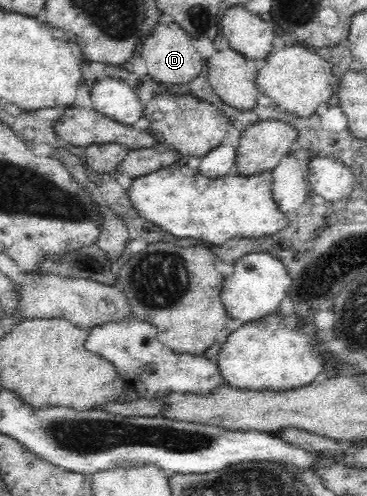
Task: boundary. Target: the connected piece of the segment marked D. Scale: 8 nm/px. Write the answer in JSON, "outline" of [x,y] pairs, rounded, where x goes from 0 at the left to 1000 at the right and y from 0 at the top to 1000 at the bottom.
{"outline":[[[466,46],[460,52],[425,50],[411,67],[390,81],[384,115],[392,117],[403,137],[403,151],[425,169],[471,169],[490,173],[523,165],[556,137],[559,121],[526,95],[520,75],[488,48]]]}

